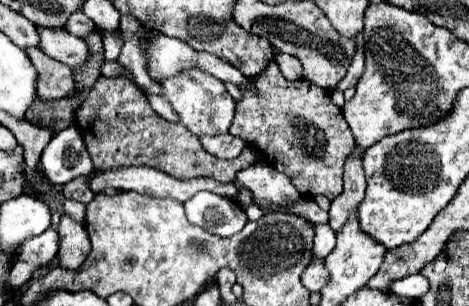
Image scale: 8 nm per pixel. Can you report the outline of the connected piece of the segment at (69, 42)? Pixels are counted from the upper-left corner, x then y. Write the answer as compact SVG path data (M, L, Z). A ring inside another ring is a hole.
M37 28L37 30L41 36L39 48L47 56L51 56L71 68L85 66L85 62L89 58L89 48L87 48L85 40L75 38L67 30L47 30L47 28Z

